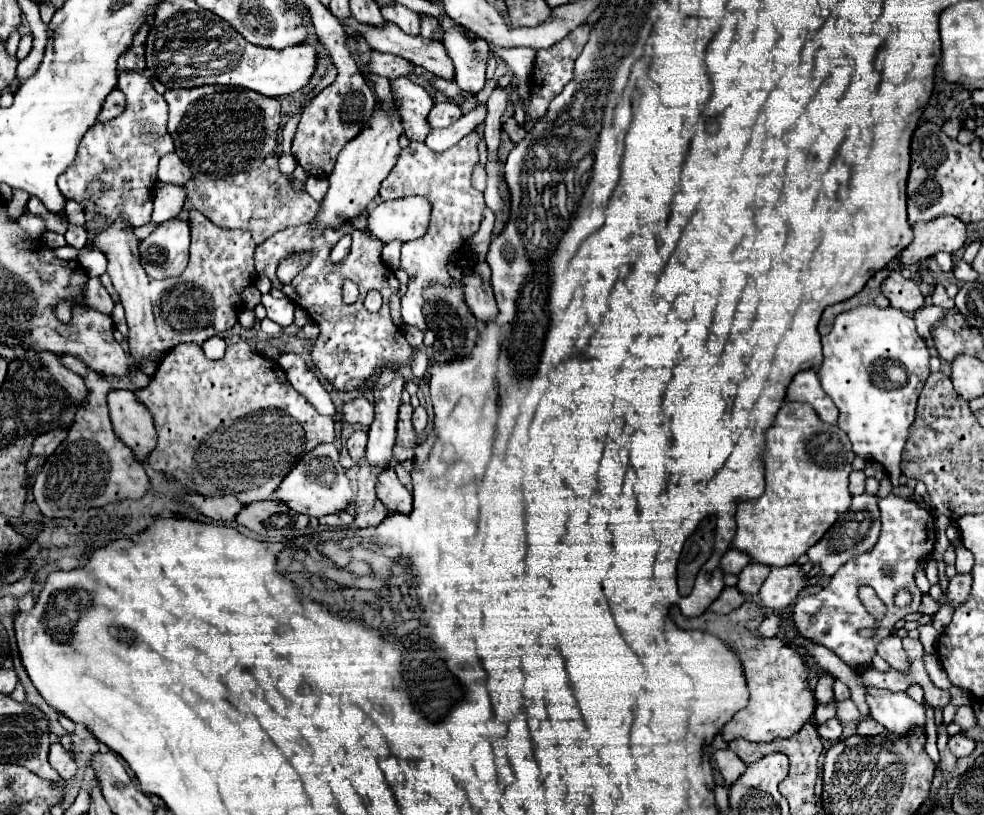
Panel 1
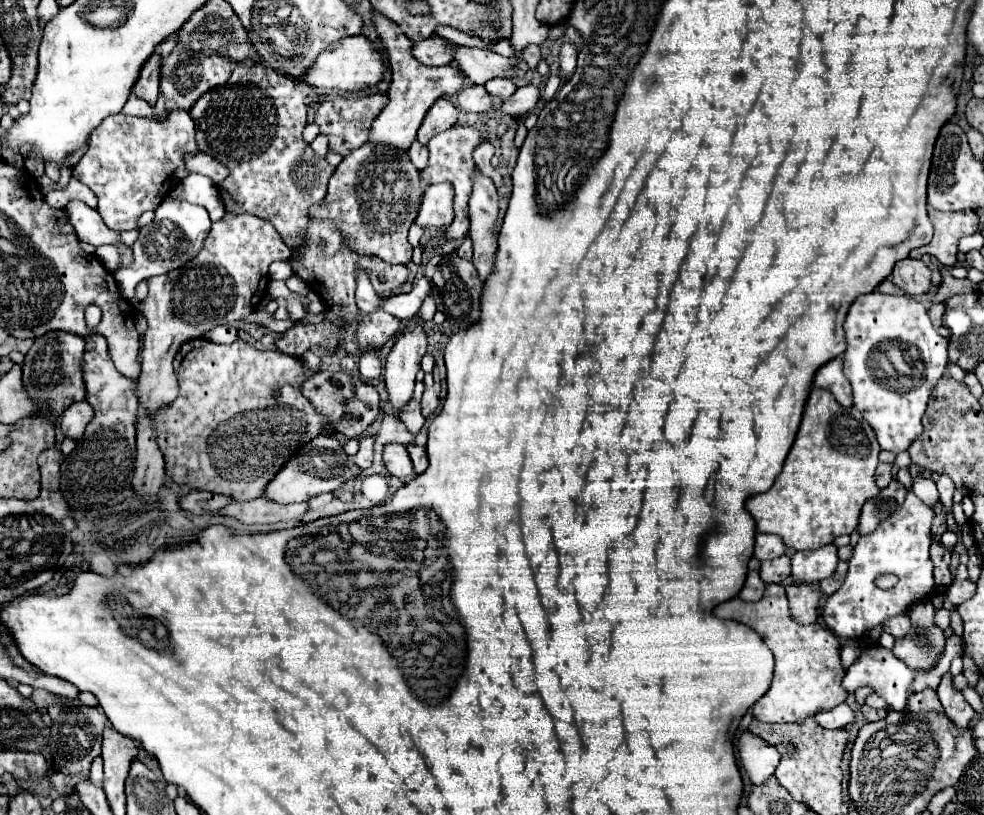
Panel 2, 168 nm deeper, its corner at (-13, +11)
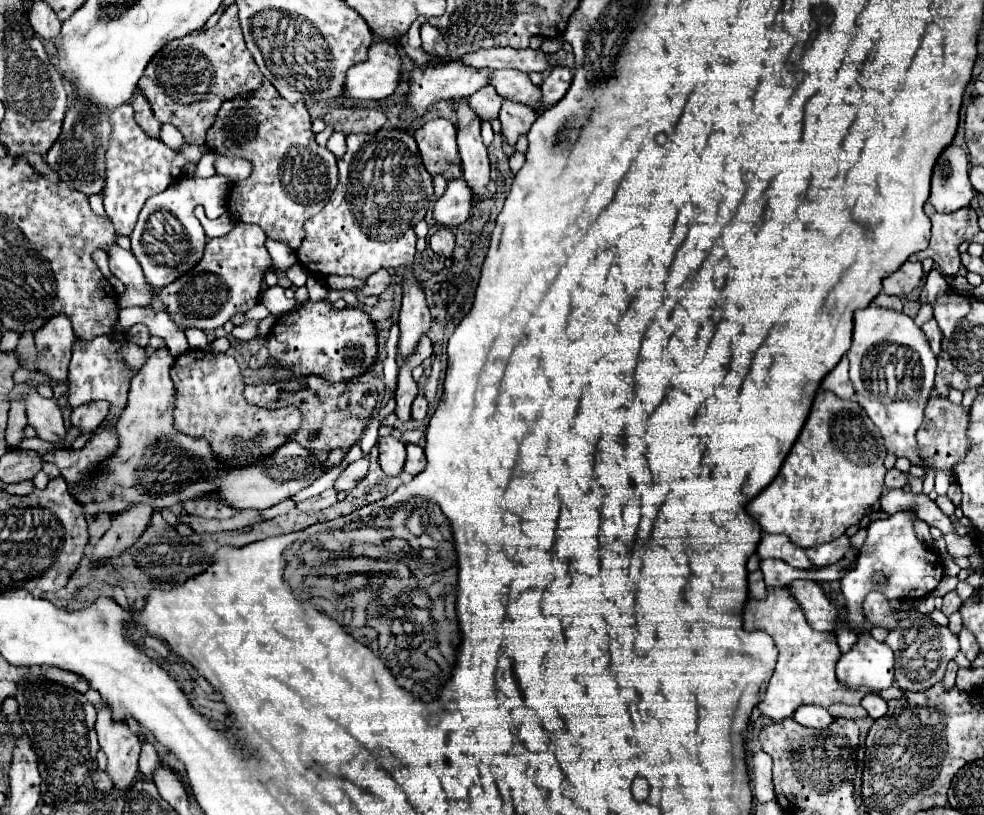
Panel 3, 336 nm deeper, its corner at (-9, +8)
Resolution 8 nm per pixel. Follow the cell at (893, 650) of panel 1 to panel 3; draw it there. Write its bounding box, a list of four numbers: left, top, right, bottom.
[863,592,897,628]

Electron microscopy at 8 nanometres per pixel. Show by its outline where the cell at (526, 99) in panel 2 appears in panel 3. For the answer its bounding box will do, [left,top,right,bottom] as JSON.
[541,66,573,108]

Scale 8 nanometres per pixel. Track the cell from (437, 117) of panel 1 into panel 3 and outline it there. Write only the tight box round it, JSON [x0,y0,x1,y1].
[469,86,503,120]

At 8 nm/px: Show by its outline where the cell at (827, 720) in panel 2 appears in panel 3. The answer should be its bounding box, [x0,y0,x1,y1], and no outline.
[793,706,831,728]

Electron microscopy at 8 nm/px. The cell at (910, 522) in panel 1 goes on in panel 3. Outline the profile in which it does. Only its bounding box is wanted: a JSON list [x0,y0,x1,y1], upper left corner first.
[841,510,943,630]

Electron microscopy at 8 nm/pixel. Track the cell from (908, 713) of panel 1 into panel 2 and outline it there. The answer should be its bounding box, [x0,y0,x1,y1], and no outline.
[843,649,915,711]

